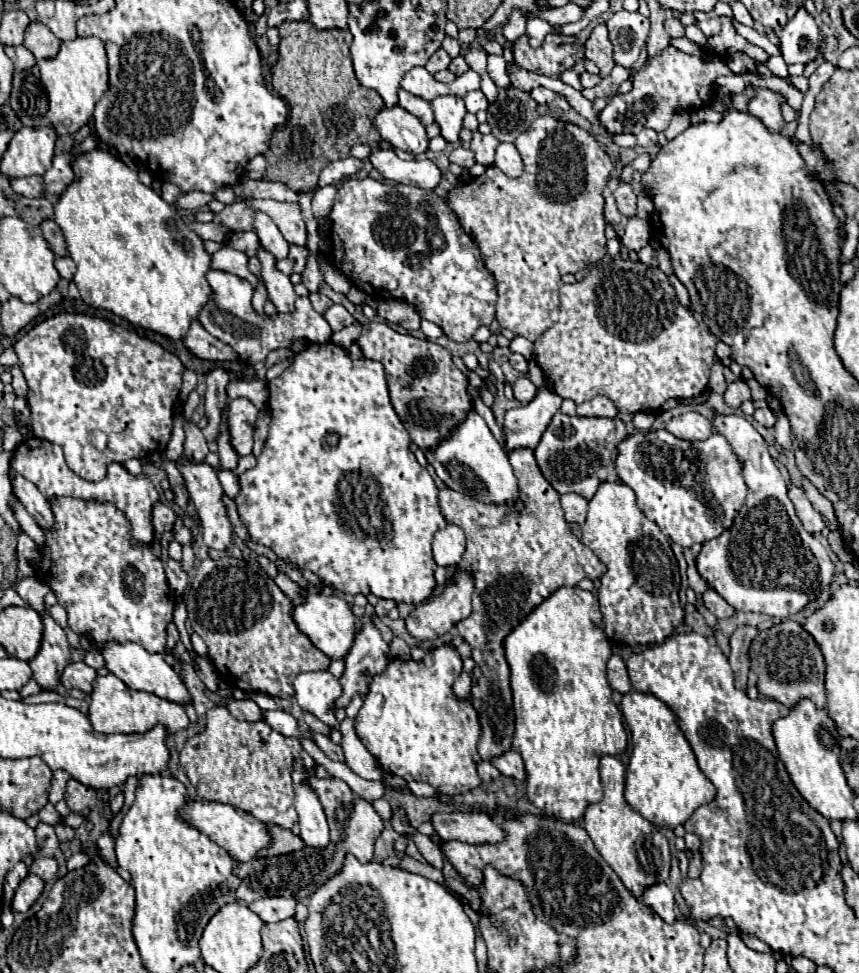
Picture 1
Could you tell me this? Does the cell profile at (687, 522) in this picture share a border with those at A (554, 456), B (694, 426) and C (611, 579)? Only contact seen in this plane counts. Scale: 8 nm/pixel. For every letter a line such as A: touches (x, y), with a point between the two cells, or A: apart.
A: touches (615, 455)
B: touches (684, 438)
C: touches (643, 512)

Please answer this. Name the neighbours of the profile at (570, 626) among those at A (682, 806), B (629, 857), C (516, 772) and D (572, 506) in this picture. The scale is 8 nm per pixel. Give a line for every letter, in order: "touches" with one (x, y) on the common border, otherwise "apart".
A: touches (624, 721)
B: touches (600, 781)
C: touches (523, 762)
D: apart

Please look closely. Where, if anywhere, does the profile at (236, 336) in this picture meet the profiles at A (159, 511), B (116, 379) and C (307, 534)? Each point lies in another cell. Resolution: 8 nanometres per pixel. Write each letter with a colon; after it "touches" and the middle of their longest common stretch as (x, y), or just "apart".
A: apart
B: apart
C: touches (319, 342)

